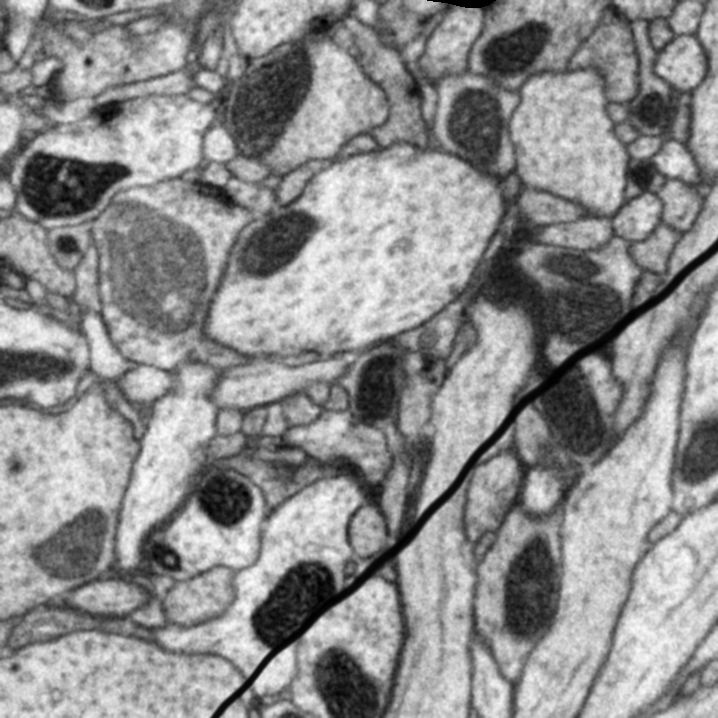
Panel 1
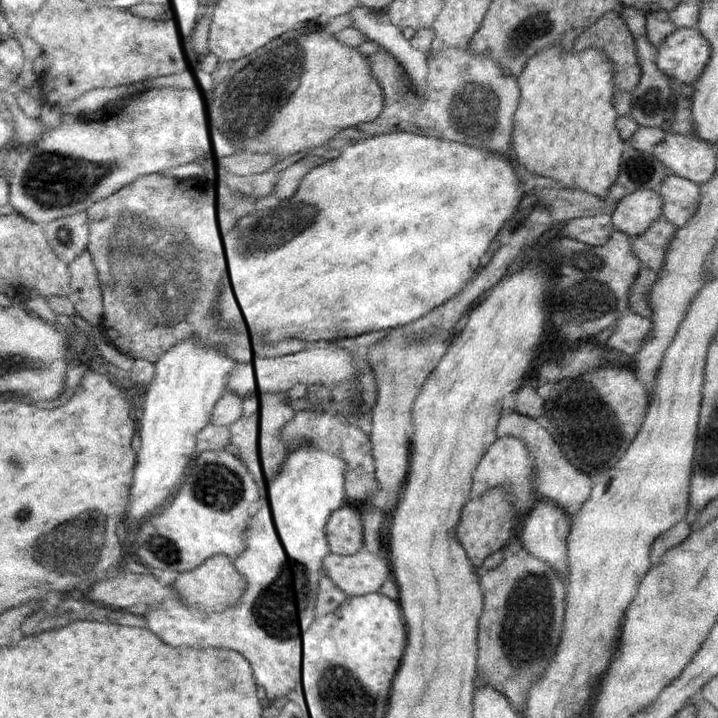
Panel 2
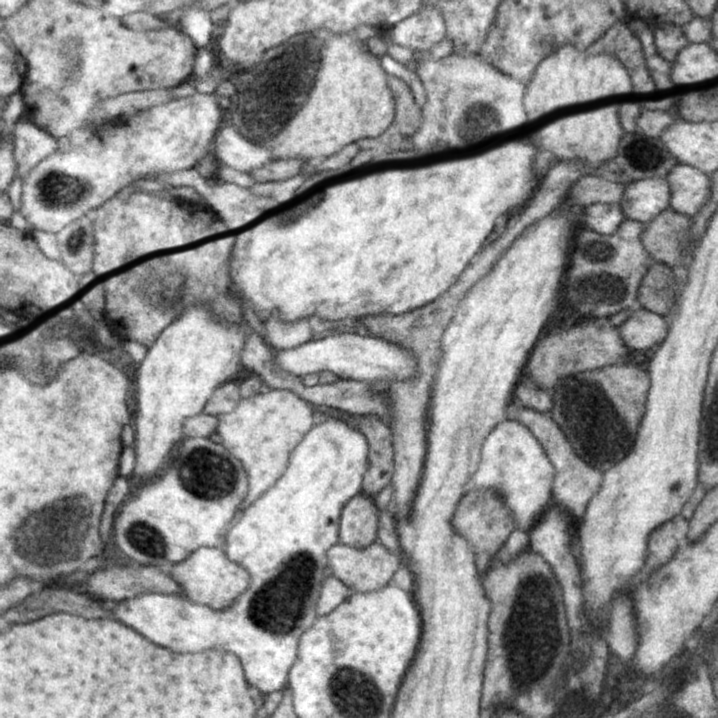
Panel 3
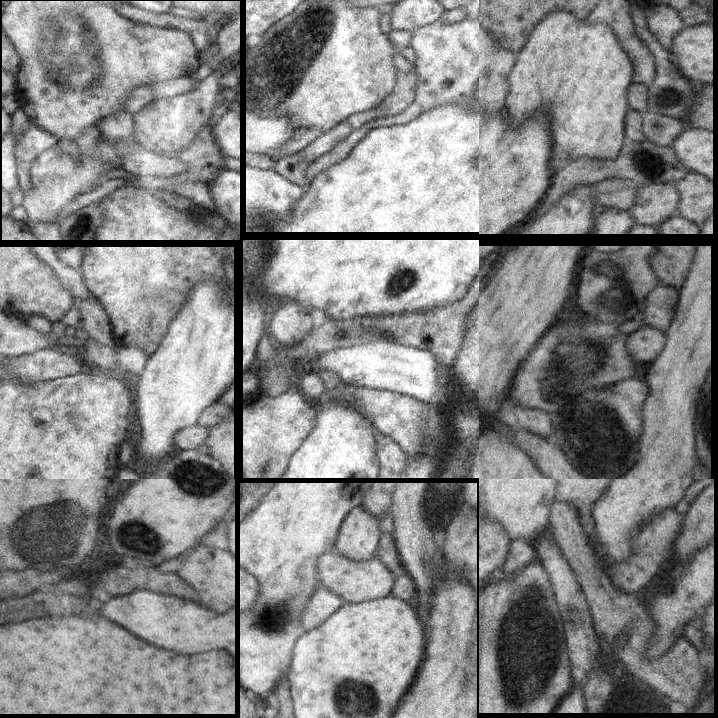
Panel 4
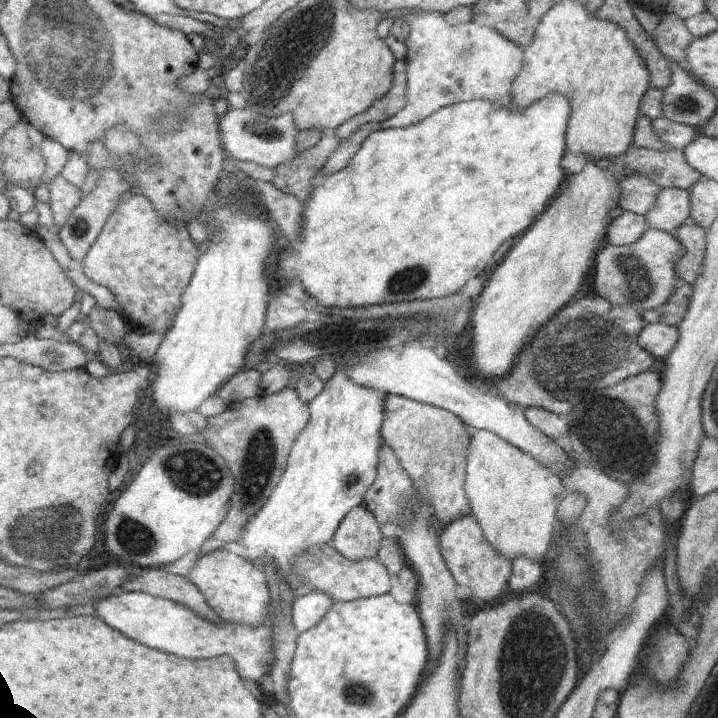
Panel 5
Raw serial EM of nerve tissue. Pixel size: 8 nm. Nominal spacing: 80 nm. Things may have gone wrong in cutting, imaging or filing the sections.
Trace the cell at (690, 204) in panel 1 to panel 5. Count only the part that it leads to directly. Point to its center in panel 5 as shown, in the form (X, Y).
(707, 197)

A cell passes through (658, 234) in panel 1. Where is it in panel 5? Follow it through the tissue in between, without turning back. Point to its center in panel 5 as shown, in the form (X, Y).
(694, 239)

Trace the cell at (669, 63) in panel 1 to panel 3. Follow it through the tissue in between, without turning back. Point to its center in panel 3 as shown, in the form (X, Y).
(699, 70)

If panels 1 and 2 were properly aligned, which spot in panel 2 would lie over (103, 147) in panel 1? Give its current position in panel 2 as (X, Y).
(106, 140)

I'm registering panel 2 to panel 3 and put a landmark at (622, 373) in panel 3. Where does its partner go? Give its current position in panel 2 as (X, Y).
(623, 377)

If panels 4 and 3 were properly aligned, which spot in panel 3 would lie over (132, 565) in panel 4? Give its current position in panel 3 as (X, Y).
(133, 563)

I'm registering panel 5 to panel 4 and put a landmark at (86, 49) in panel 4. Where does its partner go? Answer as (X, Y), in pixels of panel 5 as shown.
(84, 48)

